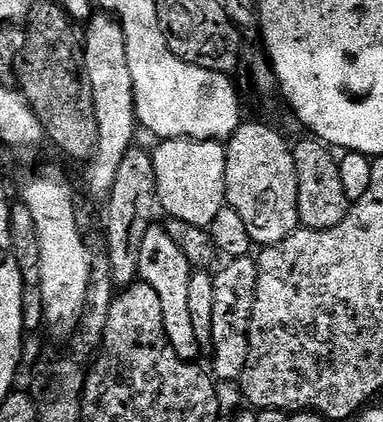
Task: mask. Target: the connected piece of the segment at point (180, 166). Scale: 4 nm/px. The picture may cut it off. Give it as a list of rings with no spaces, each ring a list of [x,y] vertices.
[[[161,140],[155,145],[152,152],[152,161],[154,162],[154,174],[156,175],[156,198],[161,209],[168,211],[167,215],[173,220],[181,220],[187,224],[192,224],[195,228],[207,229],[213,222],[214,217],[218,215],[218,210],[226,206],[226,154],[227,147],[216,140]]]

